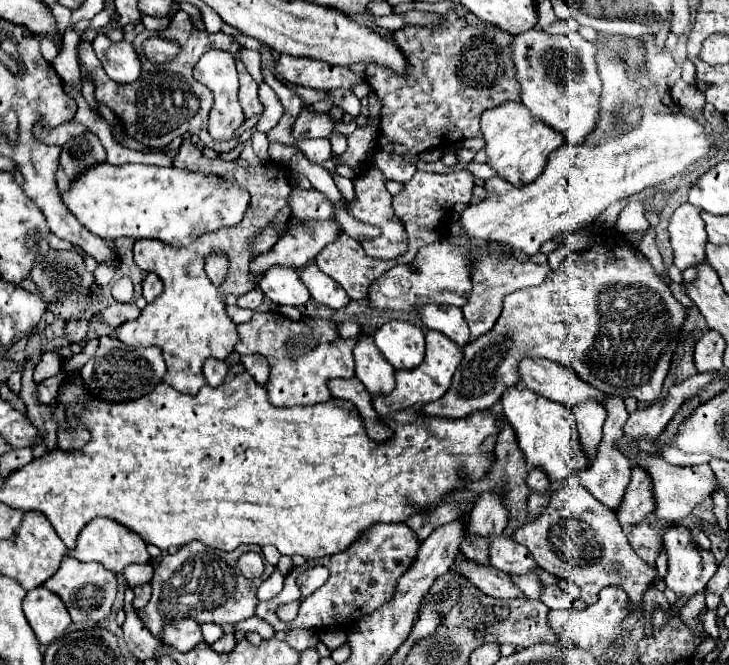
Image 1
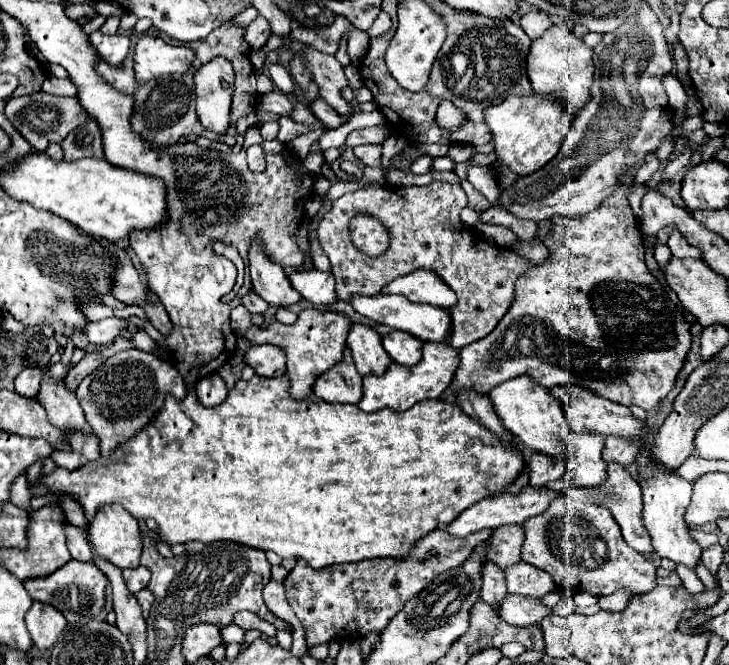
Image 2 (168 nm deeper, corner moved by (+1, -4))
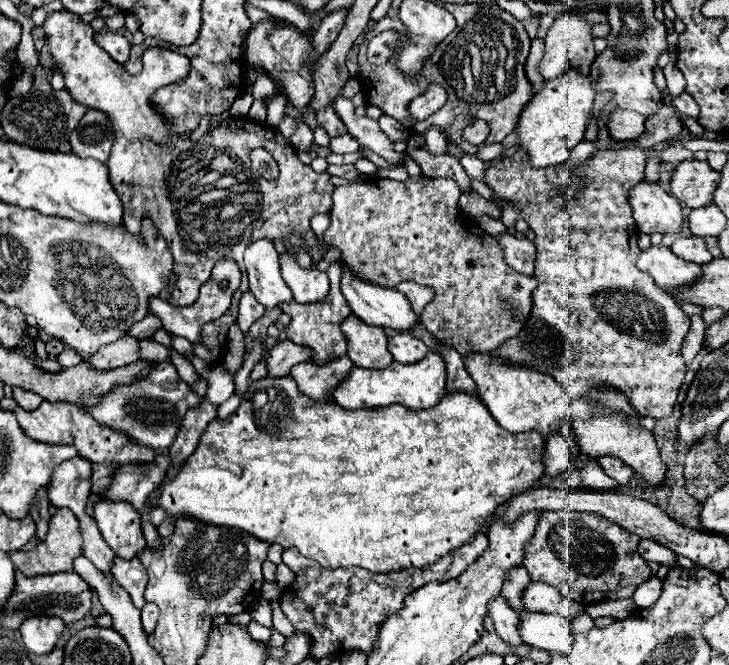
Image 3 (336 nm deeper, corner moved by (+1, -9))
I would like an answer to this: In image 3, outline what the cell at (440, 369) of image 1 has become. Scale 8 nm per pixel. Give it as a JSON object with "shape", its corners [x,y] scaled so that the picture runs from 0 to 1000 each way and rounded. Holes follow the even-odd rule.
{"shape":[[[588,529],[578,544],[564,550],[553,550],[547,544],[536,544],[525,556],[498,556],[492,550],[481,553],[481,565],[462,583],[460,605],[476,617],[492,614],[520,614],[534,608],[550,608],[561,617],[594,614],[610,595],[610,547],[599,529]]]}

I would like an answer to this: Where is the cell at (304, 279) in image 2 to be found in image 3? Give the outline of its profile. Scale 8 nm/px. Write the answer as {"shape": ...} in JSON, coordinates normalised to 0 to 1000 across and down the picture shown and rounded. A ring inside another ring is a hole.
{"shape":[[[391,382],[385,385],[385,409],[391,427],[402,439],[402,451],[410,457],[427,457],[440,454],[451,442],[451,418],[446,409],[438,409],[432,403],[416,406],[405,394],[402,385]]]}

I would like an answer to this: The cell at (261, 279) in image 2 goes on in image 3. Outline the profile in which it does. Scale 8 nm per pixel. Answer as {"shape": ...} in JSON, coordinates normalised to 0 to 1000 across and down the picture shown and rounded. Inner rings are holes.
{"shape":[[[350,361],[336,376],[336,403],[342,436],[364,460],[377,463],[385,454],[399,454],[402,442],[383,409],[383,385],[372,361]]]}

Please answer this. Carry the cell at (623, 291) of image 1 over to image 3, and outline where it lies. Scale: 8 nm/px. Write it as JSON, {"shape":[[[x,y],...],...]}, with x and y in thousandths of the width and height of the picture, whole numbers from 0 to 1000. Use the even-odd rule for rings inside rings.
{"shape":[[[877,220],[860,226],[822,226],[800,256],[802,289],[789,307],[778,307],[767,295],[767,286],[783,274],[783,262],[778,262],[772,247],[728,256],[723,238],[706,229],[693,241],[682,241],[665,259],[665,277],[674,280],[684,298],[706,307],[706,313],[687,313],[690,337],[706,340],[712,328],[720,328],[737,352],[737,433],[731,436],[728,475],[709,505],[693,511],[671,532],[698,550],[723,550],[759,565],[786,598],[802,595],[808,586],[824,580],[846,583],[877,626],[904,632],[923,620],[931,580],[940,568],[942,547],[934,532],[934,517],[948,484],[931,457],[871,400],[879,376],[874,370],[877,349],[863,307],[863,286],[885,268],[885,241],[885,226]]]}

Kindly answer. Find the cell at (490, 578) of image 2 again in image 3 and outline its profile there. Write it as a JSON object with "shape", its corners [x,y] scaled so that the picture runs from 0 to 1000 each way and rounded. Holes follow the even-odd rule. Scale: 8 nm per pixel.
{"shape":[[[684,893],[682,899],[676,899],[671,905],[671,926],[676,932],[676,941],[682,947],[682,953],[698,965],[698,968],[715,968],[717,962],[712,959],[712,950],[709,950],[709,920],[695,908],[695,902]]]}

